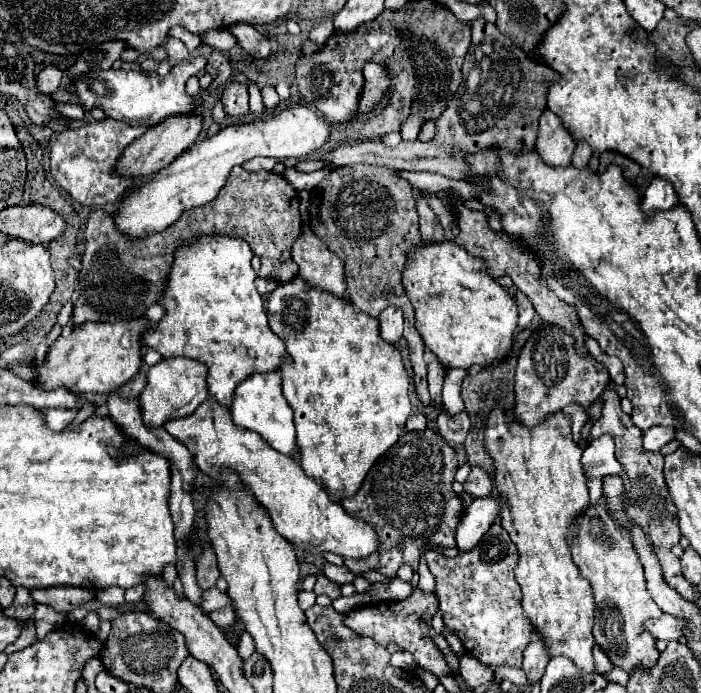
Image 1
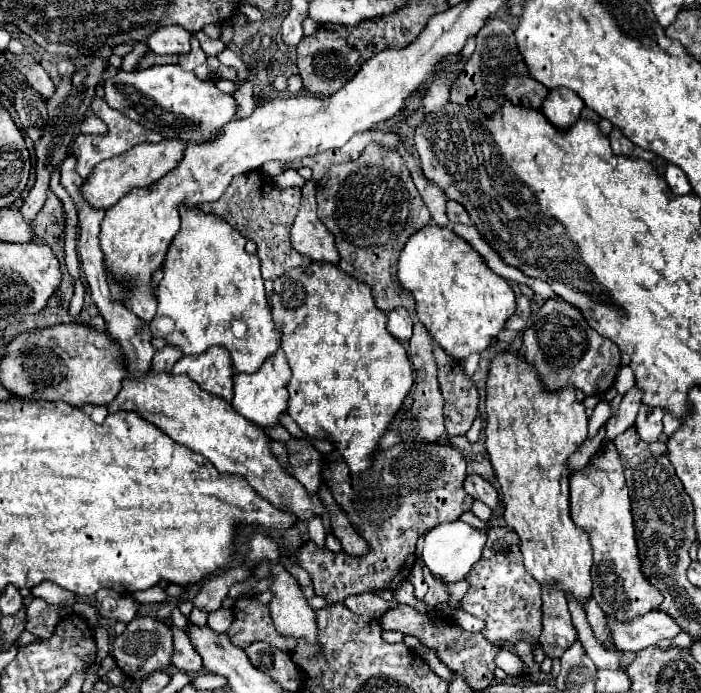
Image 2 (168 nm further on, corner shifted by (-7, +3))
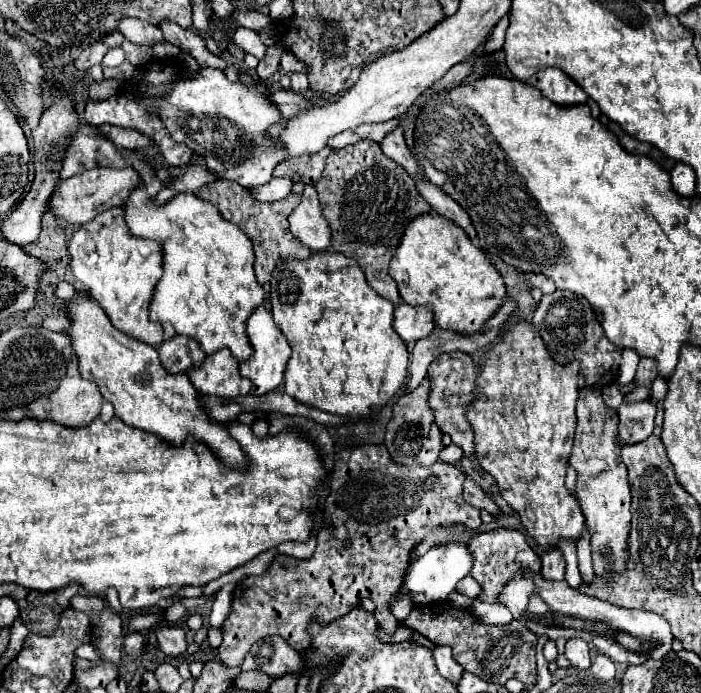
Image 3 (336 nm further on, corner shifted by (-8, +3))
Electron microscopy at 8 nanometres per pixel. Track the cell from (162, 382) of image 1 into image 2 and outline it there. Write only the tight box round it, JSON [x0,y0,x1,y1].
[172,345,234,401]

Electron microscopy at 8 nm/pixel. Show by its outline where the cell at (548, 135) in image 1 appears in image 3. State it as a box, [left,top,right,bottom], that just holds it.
[527,69,587,107]

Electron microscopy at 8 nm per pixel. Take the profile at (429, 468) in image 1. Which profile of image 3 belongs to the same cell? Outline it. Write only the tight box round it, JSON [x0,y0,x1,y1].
[221,445,481,667]

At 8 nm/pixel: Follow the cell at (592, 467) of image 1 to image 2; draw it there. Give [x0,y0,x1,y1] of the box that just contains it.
[606,385,642,439]

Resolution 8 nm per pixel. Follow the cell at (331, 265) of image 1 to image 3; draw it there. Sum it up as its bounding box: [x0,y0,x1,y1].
[289,185,331,253]

